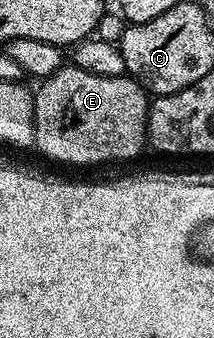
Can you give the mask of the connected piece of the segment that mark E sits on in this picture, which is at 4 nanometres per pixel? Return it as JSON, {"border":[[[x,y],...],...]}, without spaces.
{"border":[[[64,64],[60,69],[53,72],[39,83],[40,91],[35,91],[34,97],[34,122],[36,124],[35,149],[40,149],[48,158],[56,162],[69,162],[72,166],[96,166],[99,162],[120,162],[123,158],[136,158],[143,152],[148,142],[148,108],[150,105],[150,94],[145,87],[141,86],[135,78],[119,74],[118,76],[98,76],[94,72],[86,72],[74,64]]]}

